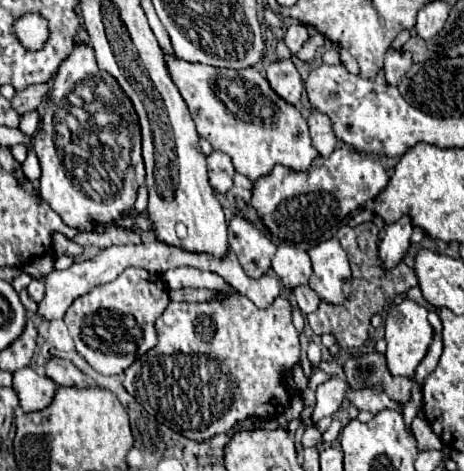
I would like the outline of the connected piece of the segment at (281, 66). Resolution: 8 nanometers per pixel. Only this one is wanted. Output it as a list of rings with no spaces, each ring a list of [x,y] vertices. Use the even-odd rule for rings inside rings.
[[[291,59],[273,61],[267,67],[267,81],[271,83],[273,91],[277,91],[277,95],[281,95],[287,103],[299,103],[303,93],[303,79]]]

